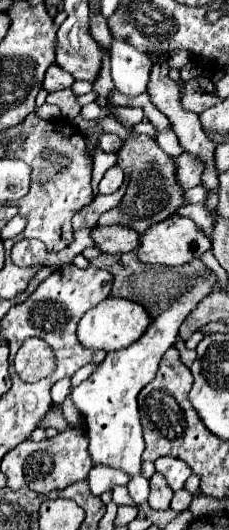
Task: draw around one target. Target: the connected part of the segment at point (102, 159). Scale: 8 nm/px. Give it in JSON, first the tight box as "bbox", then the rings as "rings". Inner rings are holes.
{"bbox":[91,147,117,197],"rings":[[[97,147],[93,156],[93,171],[91,186],[93,190],[93,197],[99,195],[98,185],[103,178],[105,172],[117,163],[116,153],[106,153]]]}

